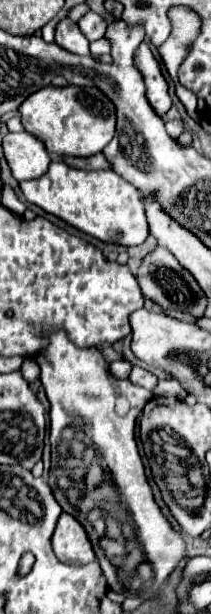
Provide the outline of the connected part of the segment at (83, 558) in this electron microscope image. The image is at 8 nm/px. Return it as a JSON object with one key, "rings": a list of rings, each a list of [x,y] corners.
{"rings":[[[61,513],[51,537],[51,545],[57,559],[67,565],[75,565],[75,563],[85,565],[95,559],[85,529],[69,513]]]}

